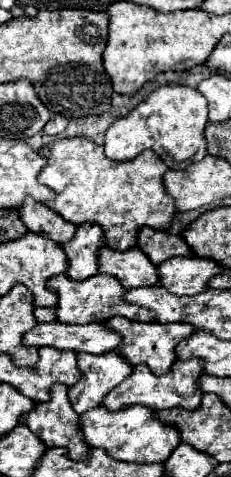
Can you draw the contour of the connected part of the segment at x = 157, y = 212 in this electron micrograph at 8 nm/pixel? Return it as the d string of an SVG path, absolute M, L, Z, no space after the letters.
M62 139L44 145L40 151L48 157L48 165L40 171L38 181L58 193L56 199L48 201L46 205L74 225L82 225L86 221L98 223L104 229L108 247L120 251L132 249L138 245L138 231L142 227L168 229L172 225L176 215L176 205L174 197L168 195L168 191L164 189L164 173L168 171L168 167L166 163L160 161L160 157L154 151L144 151L132 161L112 161L104 155L104 149L92 143L90 139Z

